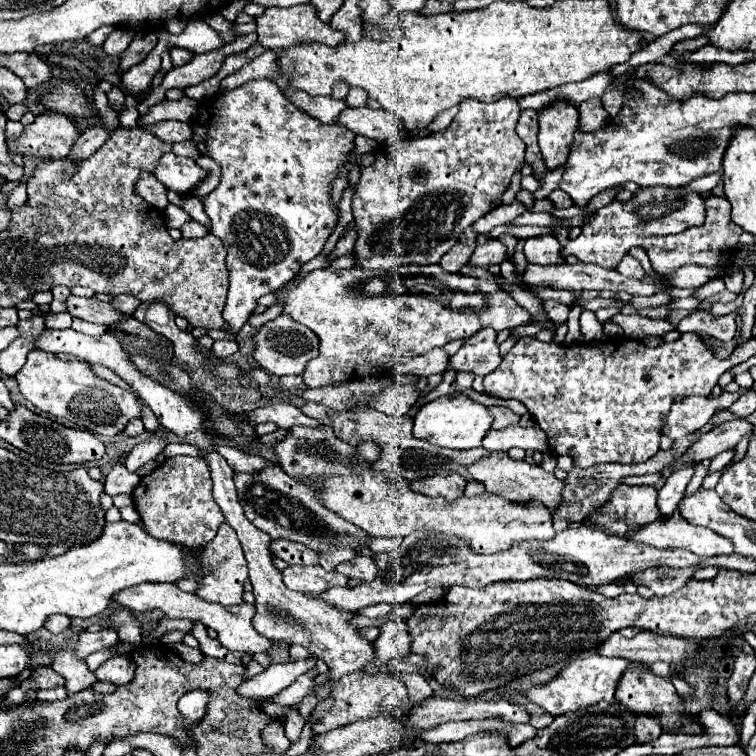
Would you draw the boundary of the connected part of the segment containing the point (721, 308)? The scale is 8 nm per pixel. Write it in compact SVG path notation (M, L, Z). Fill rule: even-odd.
M740 294L734 301L727 304L715 303L710 309L708 309L708 312L716 317L727 315L737 311L742 306L743 299L744 294Z

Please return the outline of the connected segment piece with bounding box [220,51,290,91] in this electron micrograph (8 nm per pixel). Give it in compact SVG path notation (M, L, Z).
M264 51L262 55L258 55L256 59L252 59L248 65L244 65L242 69L238 69L236 73L228 75L226 79L222 79L220 83L220 91L230 91L238 85L242 85L244 81L250 81L250 79L260 79L260 77L266 77L266 79L272 79L278 83L278 87L282 91L288 91L290 89L290 83L278 73L278 65L276 65L276 53L274 51Z

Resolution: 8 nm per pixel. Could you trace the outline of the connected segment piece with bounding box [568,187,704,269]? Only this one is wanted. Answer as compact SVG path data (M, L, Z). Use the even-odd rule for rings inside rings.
M646 187L632 195L628 203L612 201L596 211L594 219L582 225L582 235L568 243L568 253L576 255L584 263L616 269L620 259L628 253L628 247L640 247L638 237L644 235L668 235L680 233L692 225L704 223L704 199L698 193L686 193L668 187Z

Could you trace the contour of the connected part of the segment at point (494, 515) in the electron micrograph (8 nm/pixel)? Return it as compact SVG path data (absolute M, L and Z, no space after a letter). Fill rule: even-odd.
M328 425L312 429L294 427L284 439L274 441L272 445L280 467L294 481L312 487L324 507L372 537L406 537L414 531L444 533L468 539L470 551L488 555L506 551L520 541L552 539L556 535L552 515L542 503L510 503L490 493L484 493L482 497L460 497L452 503L420 495L410 489L410 483L404 477L372 469L372 463L364 461L350 443L336 439ZM314 479L318 479L318 483Z

